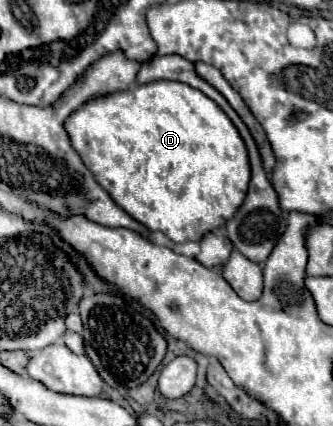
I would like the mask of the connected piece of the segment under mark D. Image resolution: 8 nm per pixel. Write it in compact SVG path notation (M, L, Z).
M155 81L155 83L147 83L147 85L135 85L133 89L121 91L121 93L91 99L65 121L65 129L71 137L71 145L79 151L81 159L87 163L87 167L91 167L99 185L115 199L115 203L123 211L127 211L133 219L137 219L141 225L145 225L149 231L161 231L175 243L199 241L207 231L211 231L211 229L223 225L227 219L231 219L235 215L235 211L243 205L243 199L247 197L247 189L249 189L249 181L251 181L251 165L249 165L249 159L247 159L247 147L245 147L237 127L231 123L231 119L211 99L207 99L201 91L187 87L185 83Z

